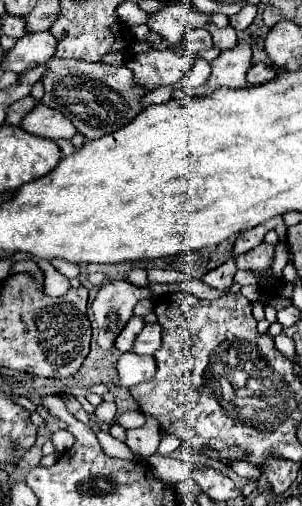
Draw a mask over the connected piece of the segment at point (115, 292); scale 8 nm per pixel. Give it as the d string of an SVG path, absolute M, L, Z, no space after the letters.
M111 280L101 286L91 308L99 328L97 344L103 350L115 348L113 346L115 338L133 316L133 306L137 304L137 300L143 300L143 298L151 298L149 286L139 288L125 280Z

